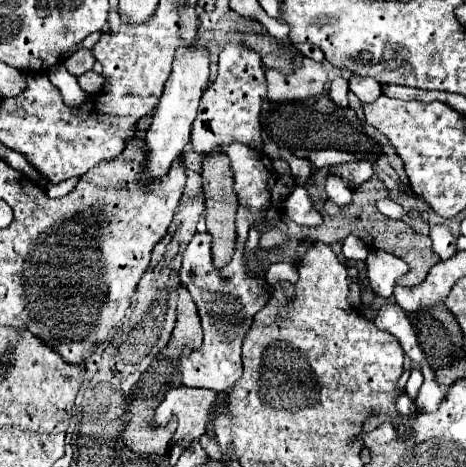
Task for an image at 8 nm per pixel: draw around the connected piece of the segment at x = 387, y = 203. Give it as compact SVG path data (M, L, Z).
M382 199L378 201L378 209L386 215L386 217L394 217L394 219L402 219L404 209L400 207L400 203L392 201L392 199Z

